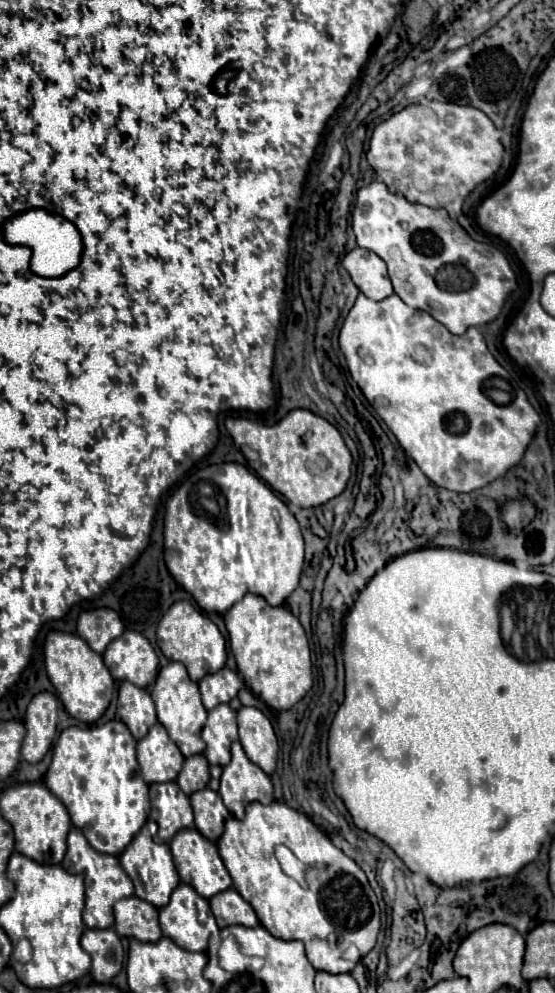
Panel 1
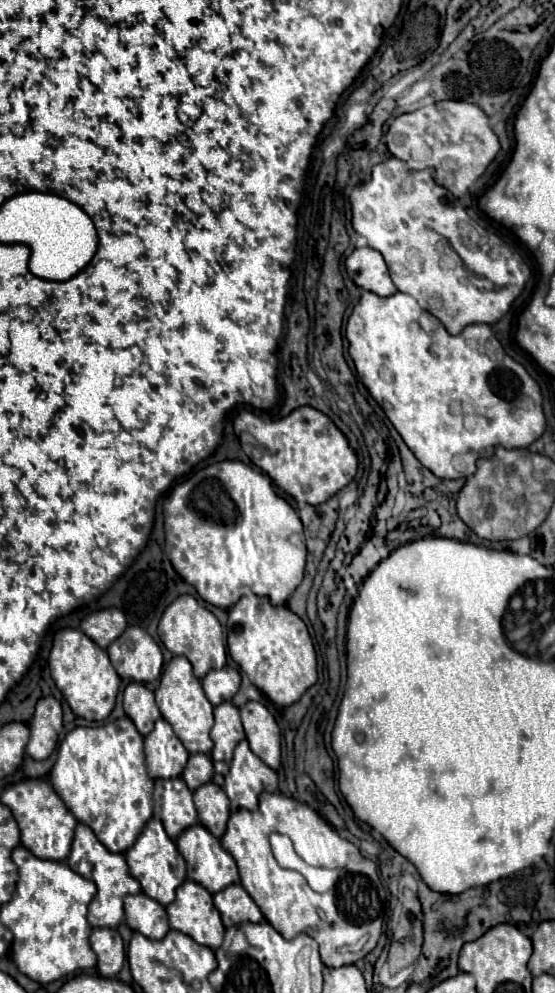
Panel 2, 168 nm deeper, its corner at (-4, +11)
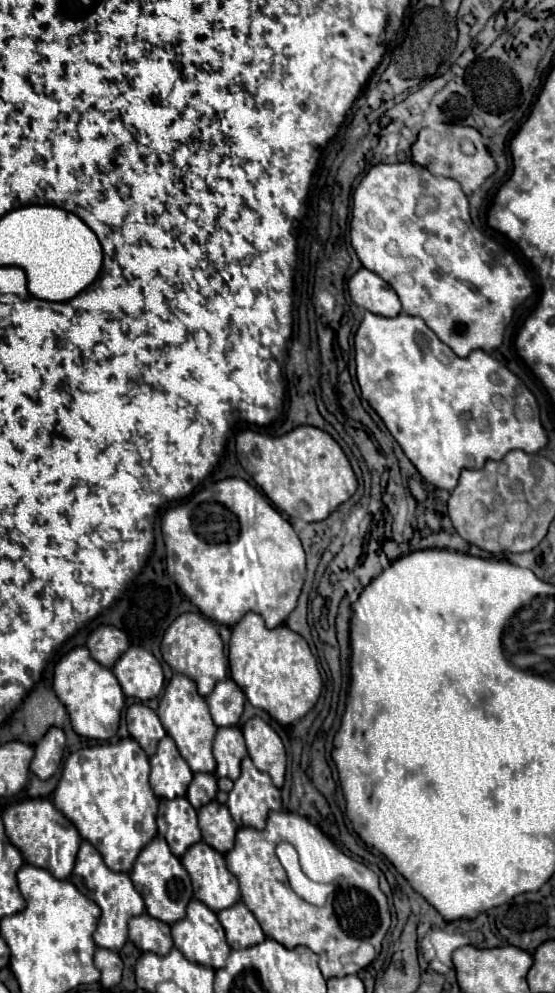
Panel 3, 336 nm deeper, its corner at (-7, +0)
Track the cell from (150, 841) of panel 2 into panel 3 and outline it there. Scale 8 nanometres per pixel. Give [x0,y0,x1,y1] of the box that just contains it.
[130,835,192,925]

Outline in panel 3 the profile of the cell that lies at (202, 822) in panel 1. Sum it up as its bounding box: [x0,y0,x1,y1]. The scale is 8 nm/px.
[198,801,236,853]

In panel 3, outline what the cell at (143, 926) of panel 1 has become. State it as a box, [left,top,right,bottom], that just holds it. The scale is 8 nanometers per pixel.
[128,913,172,955]

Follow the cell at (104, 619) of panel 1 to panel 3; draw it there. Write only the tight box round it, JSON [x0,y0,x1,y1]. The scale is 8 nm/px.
[86,625,130,669]

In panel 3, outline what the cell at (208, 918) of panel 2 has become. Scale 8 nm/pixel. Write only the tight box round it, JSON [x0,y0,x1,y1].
[172,899,230,969]

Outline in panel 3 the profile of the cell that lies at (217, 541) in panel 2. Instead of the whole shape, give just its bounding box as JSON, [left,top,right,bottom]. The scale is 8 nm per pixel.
[162,477,306,629]

